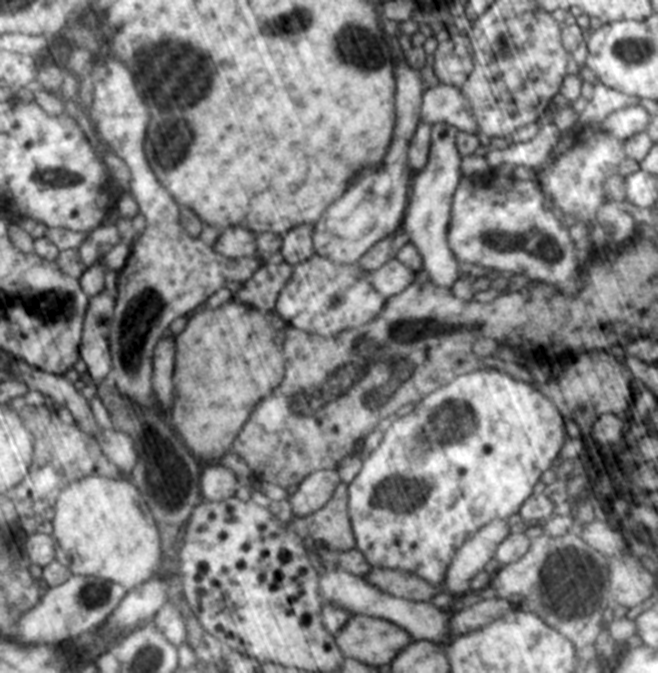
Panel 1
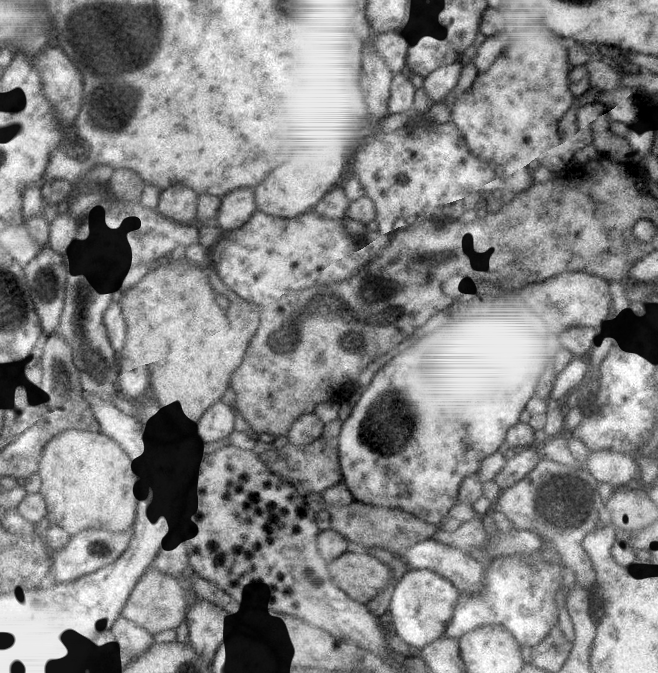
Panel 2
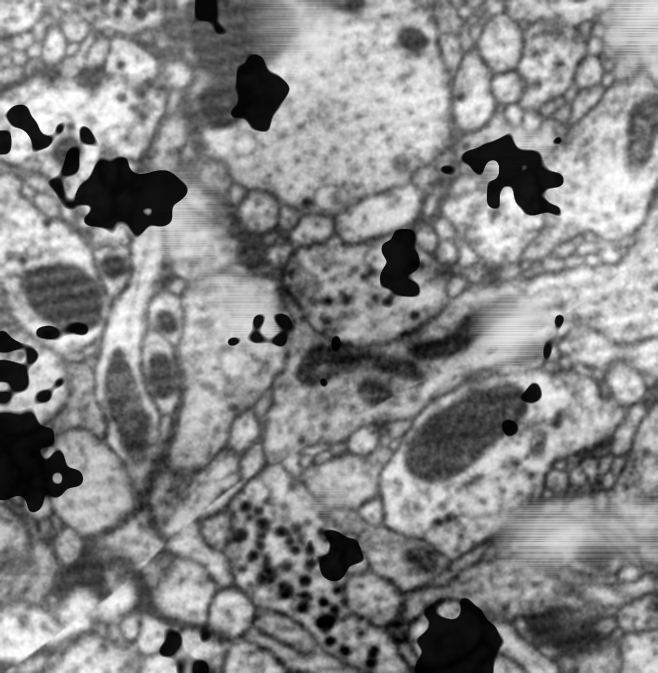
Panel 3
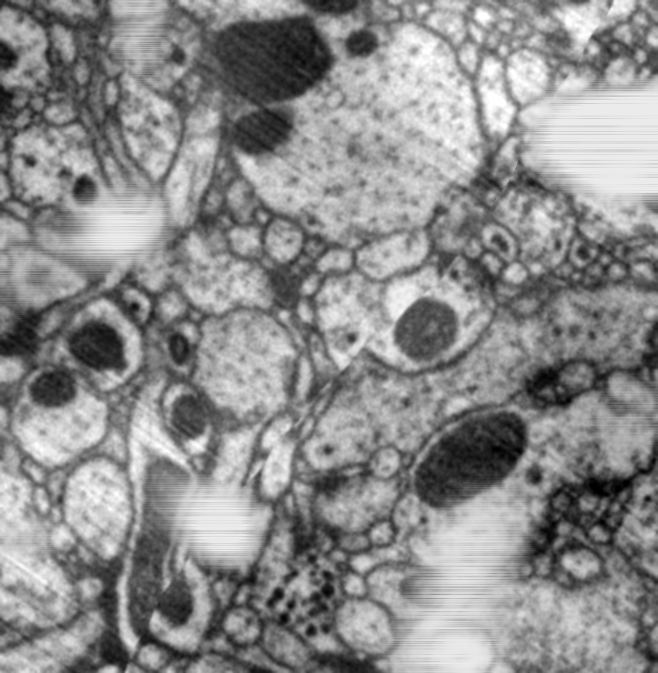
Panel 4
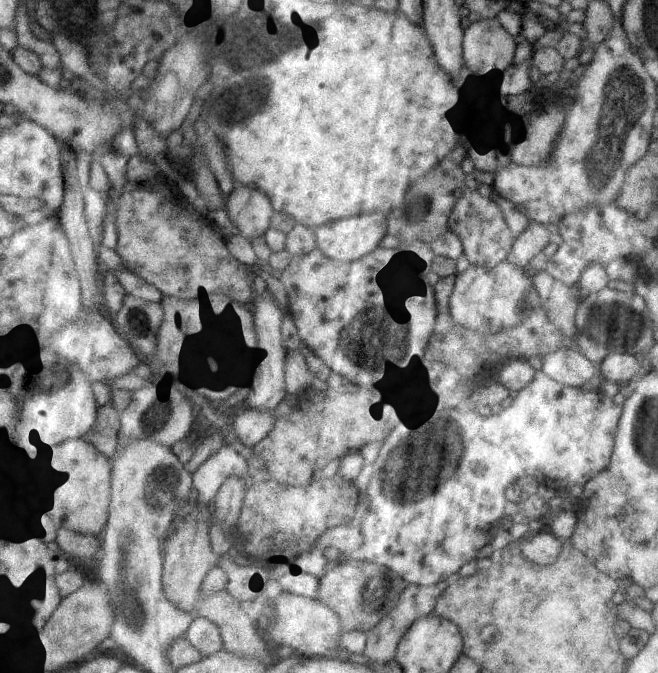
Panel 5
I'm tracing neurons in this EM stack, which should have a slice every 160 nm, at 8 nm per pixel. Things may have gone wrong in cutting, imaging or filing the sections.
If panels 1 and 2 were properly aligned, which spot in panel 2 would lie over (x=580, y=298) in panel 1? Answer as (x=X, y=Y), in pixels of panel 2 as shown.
(x=553, y=222)

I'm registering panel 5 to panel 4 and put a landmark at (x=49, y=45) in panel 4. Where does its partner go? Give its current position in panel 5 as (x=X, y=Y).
(x=0, y=44)

